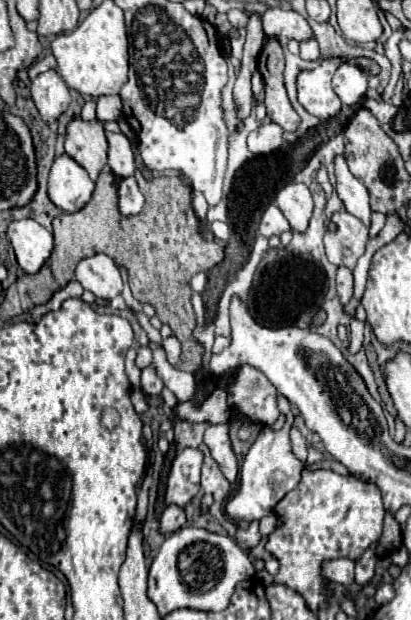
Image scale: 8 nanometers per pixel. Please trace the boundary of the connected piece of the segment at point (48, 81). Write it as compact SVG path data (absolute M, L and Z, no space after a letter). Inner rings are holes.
M47 70L47 72L39 74L31 82L29 90L31 90L31 98L33 98L41 118L47 124L55 122L71 104L69 88L55 70Z

